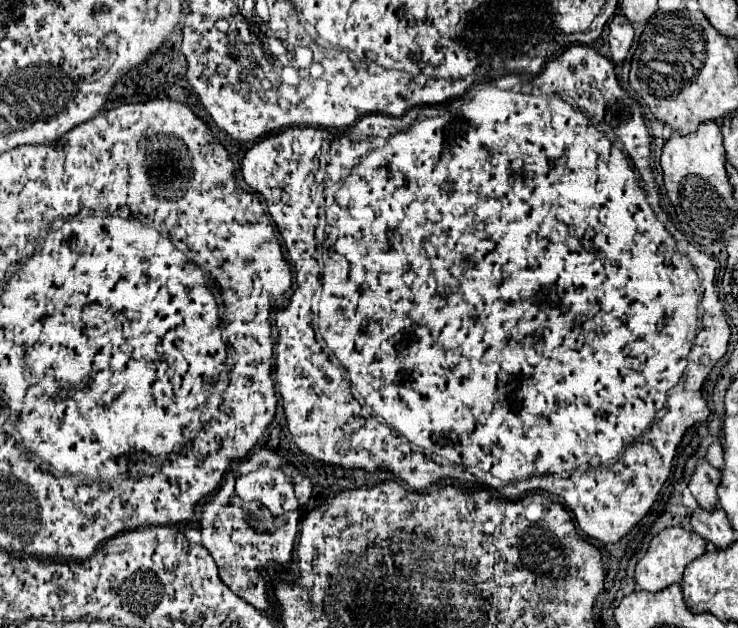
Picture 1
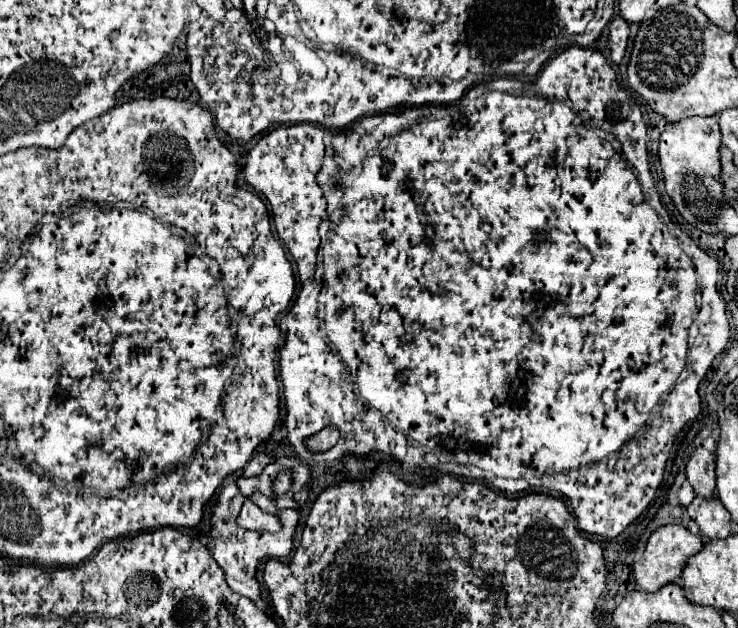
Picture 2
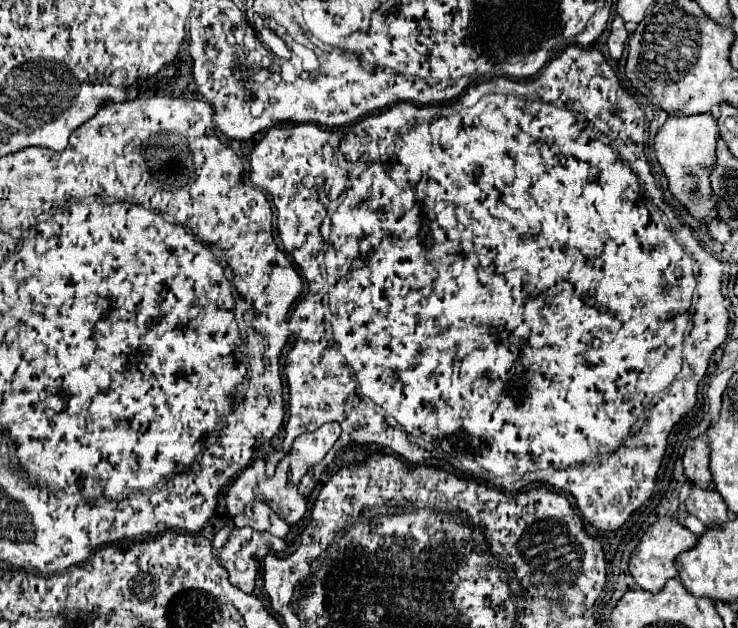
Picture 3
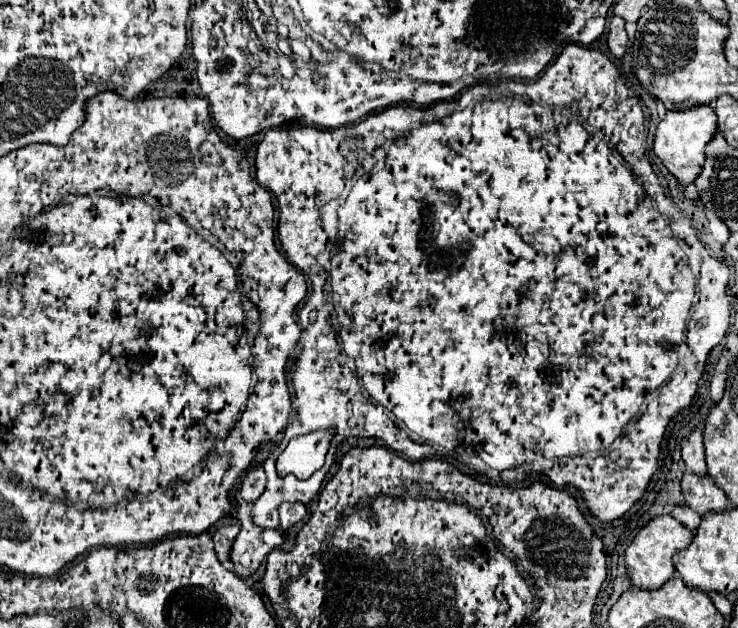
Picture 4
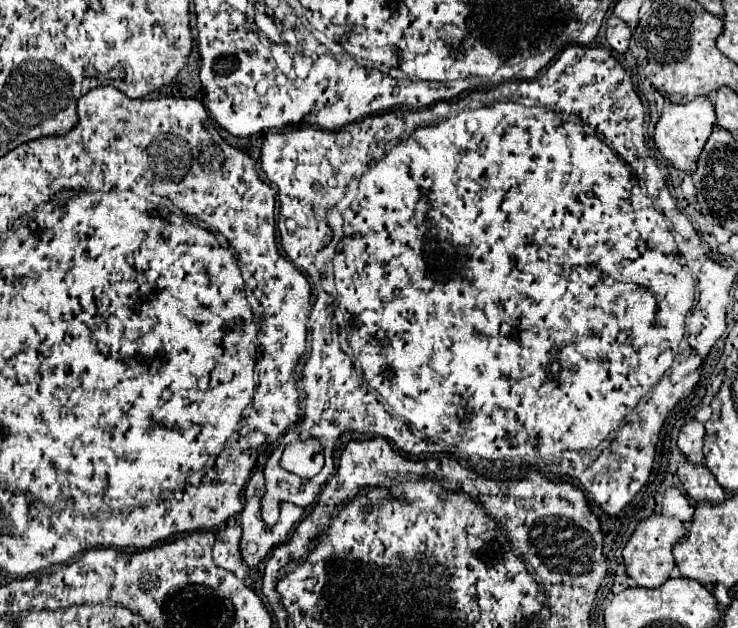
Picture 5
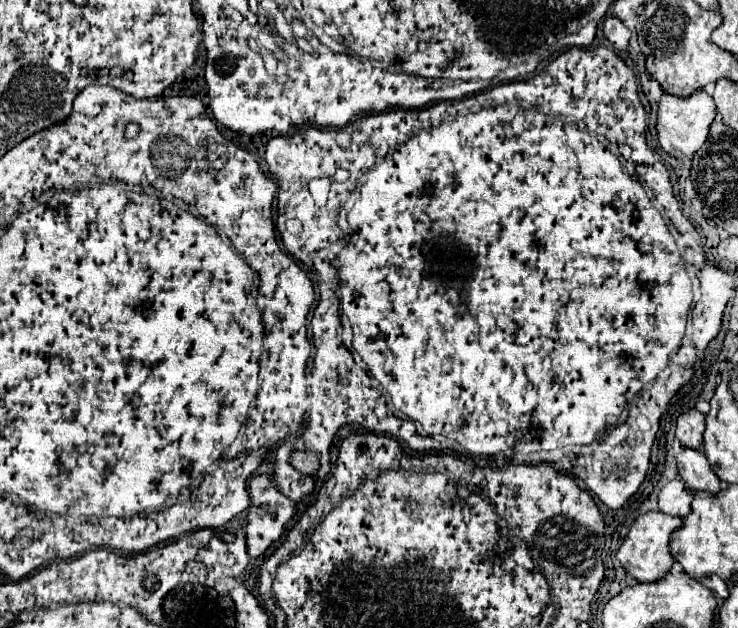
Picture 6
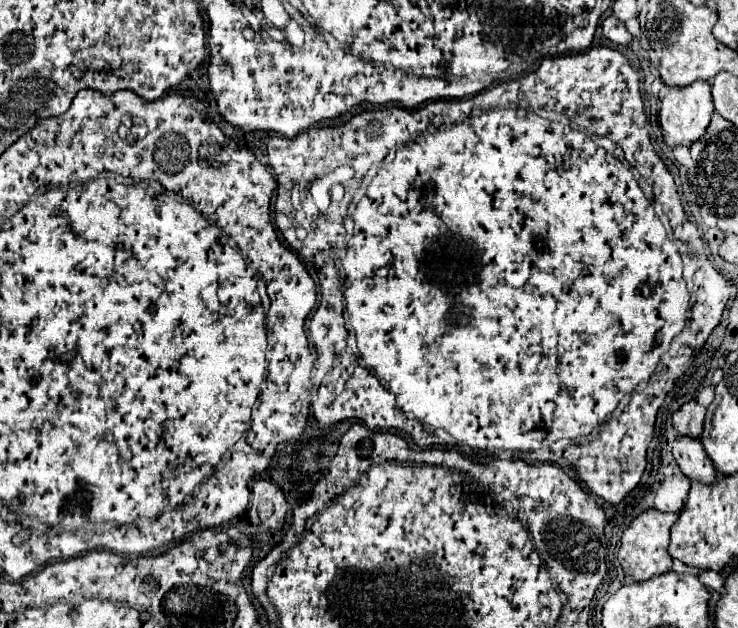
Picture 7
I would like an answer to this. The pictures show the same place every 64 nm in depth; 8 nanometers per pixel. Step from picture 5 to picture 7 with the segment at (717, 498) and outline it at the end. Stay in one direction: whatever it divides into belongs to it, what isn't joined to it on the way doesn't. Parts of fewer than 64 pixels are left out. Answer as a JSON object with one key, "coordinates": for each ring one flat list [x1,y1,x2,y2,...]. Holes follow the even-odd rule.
{"coordinates":[[678,436,674,440,674,458,680,466,680,470,690,478,690,480,700,480,700,482,714,482,716,480,716,468,706,454,702,440,692,438,692,436]]}

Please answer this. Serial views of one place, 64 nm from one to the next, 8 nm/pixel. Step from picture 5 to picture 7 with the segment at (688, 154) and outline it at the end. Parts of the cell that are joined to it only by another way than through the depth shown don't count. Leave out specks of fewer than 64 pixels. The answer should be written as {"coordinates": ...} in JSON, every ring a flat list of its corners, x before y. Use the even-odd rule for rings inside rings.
{"coordinates":[[696,80,694,84,688,86,664,86,658,94,658,122,660,128,664,130,664,142,674,148,678,144,686,144,690,146,694,140,700,140,700,136,704,136,704,130,710,124,710,114,714,110,712,104,712,92,710,92,710,84,704,80]]}

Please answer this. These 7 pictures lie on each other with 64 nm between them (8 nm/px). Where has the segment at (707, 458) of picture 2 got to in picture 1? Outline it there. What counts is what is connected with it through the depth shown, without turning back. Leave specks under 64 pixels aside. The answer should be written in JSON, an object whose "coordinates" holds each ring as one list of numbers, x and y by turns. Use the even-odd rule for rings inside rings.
{"coordinates":[[700,458,694,468,688,488,702,508,712,510,712,508,716,508,716,502,718,502,718,498,716,498,718,482,720,482,720,470,716,470,706,458]]}

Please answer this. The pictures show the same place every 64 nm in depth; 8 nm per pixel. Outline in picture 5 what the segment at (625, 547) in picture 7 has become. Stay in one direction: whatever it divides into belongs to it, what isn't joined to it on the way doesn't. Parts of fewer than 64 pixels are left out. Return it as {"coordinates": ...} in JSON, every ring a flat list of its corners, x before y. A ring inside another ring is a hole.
{"coordinates":[[652,514,644,520,638,522,636,530,632,532,628,544,622,550,624,566,630,578,634,578,636,586,644,588,656,588,664,580,670,578,670,572,674,568,674,558,672,558,672,548,678,540,682,540,686,534,684,524,678,518,668,518,664,514]]}

